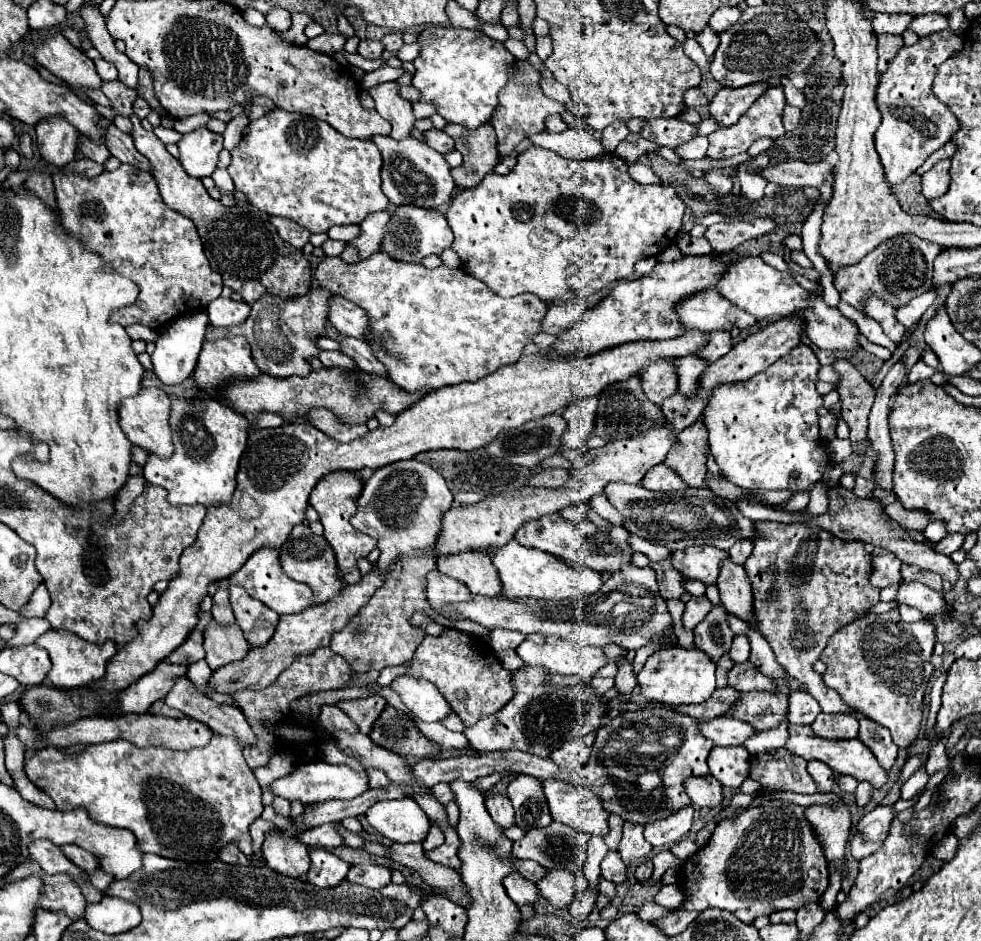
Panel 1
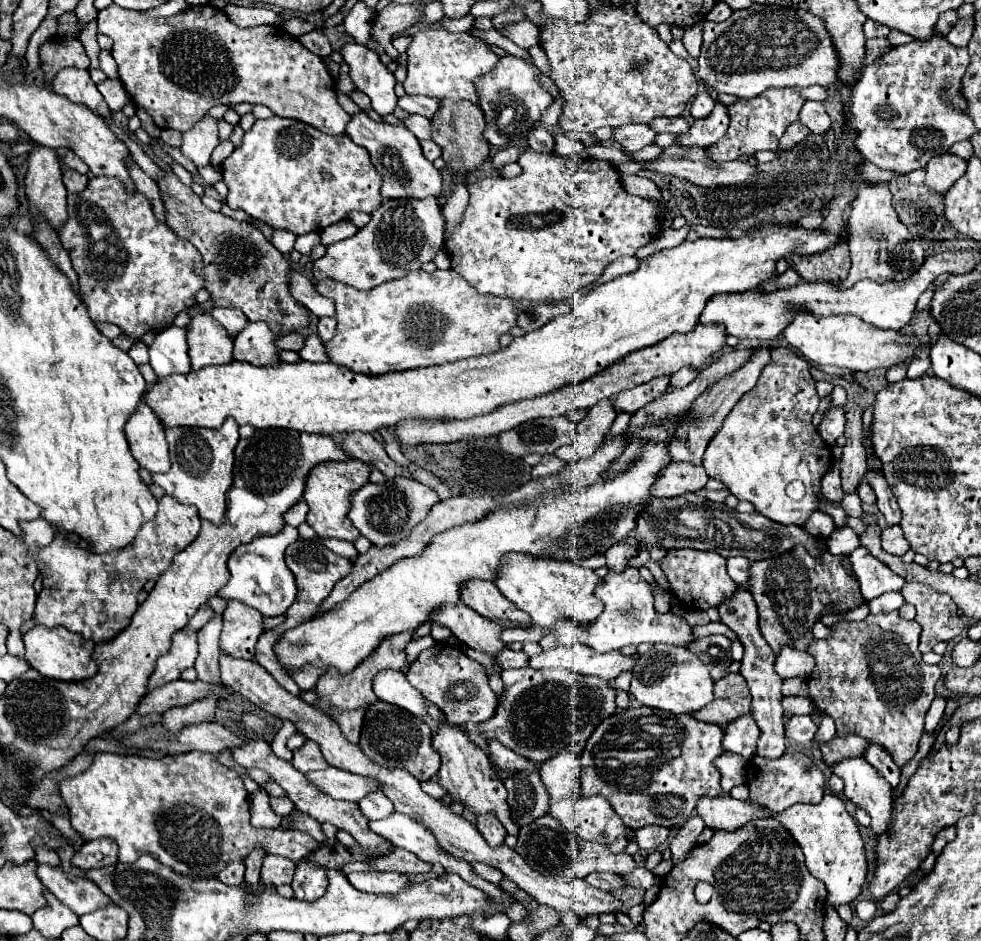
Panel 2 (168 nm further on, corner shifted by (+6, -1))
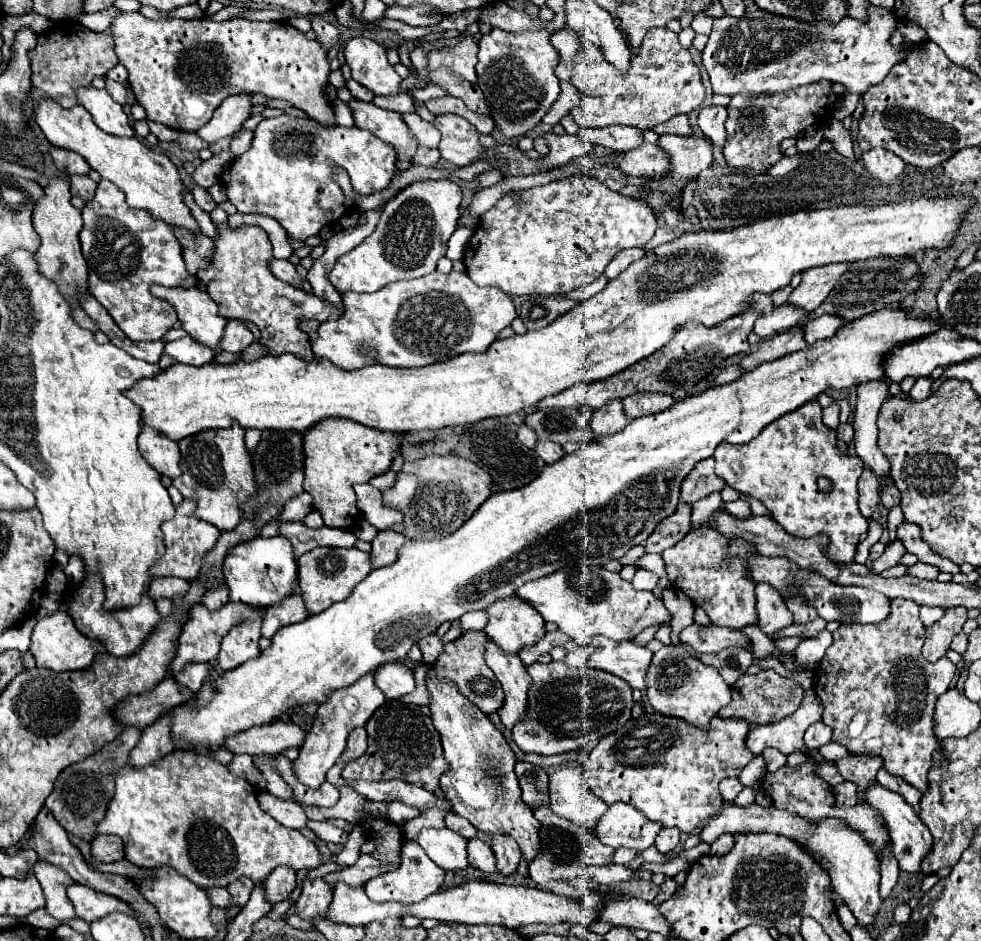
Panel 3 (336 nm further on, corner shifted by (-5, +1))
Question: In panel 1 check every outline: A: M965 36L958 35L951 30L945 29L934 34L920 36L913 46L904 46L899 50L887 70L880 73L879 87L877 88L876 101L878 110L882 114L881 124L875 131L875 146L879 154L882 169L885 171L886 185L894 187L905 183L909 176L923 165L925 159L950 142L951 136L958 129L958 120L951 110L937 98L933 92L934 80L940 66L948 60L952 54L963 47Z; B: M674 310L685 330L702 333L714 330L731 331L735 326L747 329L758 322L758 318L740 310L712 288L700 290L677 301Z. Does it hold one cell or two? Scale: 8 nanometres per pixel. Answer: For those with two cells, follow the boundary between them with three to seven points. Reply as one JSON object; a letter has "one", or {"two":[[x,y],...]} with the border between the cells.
{"A":"one","B":"one"}

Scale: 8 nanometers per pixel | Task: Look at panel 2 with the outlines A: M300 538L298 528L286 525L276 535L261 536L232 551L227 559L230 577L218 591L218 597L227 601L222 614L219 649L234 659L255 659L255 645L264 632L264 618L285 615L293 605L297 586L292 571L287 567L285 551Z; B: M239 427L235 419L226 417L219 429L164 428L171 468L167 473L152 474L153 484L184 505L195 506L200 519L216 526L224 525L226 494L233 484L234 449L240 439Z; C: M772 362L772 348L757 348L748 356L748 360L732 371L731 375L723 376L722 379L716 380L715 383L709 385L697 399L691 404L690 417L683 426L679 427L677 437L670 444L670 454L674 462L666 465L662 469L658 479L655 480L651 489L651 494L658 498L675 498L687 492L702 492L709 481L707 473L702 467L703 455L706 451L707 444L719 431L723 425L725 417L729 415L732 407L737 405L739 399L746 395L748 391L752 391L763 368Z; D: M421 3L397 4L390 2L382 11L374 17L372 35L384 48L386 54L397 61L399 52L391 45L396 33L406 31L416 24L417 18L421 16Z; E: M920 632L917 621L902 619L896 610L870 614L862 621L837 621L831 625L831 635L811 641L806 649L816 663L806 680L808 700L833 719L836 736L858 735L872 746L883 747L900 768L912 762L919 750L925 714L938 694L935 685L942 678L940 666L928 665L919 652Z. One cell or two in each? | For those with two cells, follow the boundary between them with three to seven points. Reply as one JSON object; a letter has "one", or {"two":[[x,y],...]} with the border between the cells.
{"A":{"two":[[227,601],[235,599],[243,602],[256,609],[264,617]]},"B":"one","C":{"two":[[674,462],[685,461],[701,464]]},"D":"one","E":"one"}

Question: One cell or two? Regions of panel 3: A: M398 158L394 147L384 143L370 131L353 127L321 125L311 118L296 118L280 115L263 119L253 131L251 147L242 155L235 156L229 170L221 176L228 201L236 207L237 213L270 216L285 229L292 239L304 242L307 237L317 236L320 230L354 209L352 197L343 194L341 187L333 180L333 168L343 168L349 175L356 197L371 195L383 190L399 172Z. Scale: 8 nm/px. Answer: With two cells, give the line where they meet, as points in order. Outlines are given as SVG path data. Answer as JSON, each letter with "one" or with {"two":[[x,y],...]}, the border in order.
{"A":"one"}

